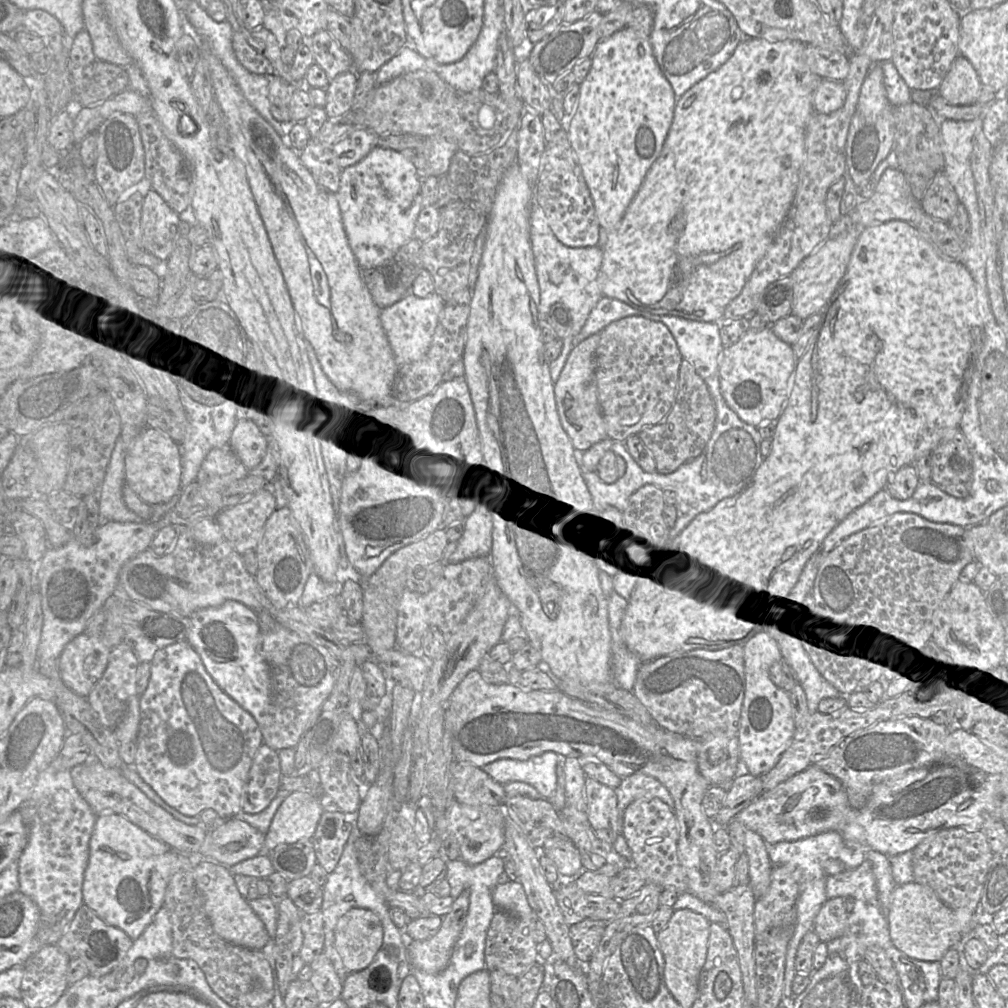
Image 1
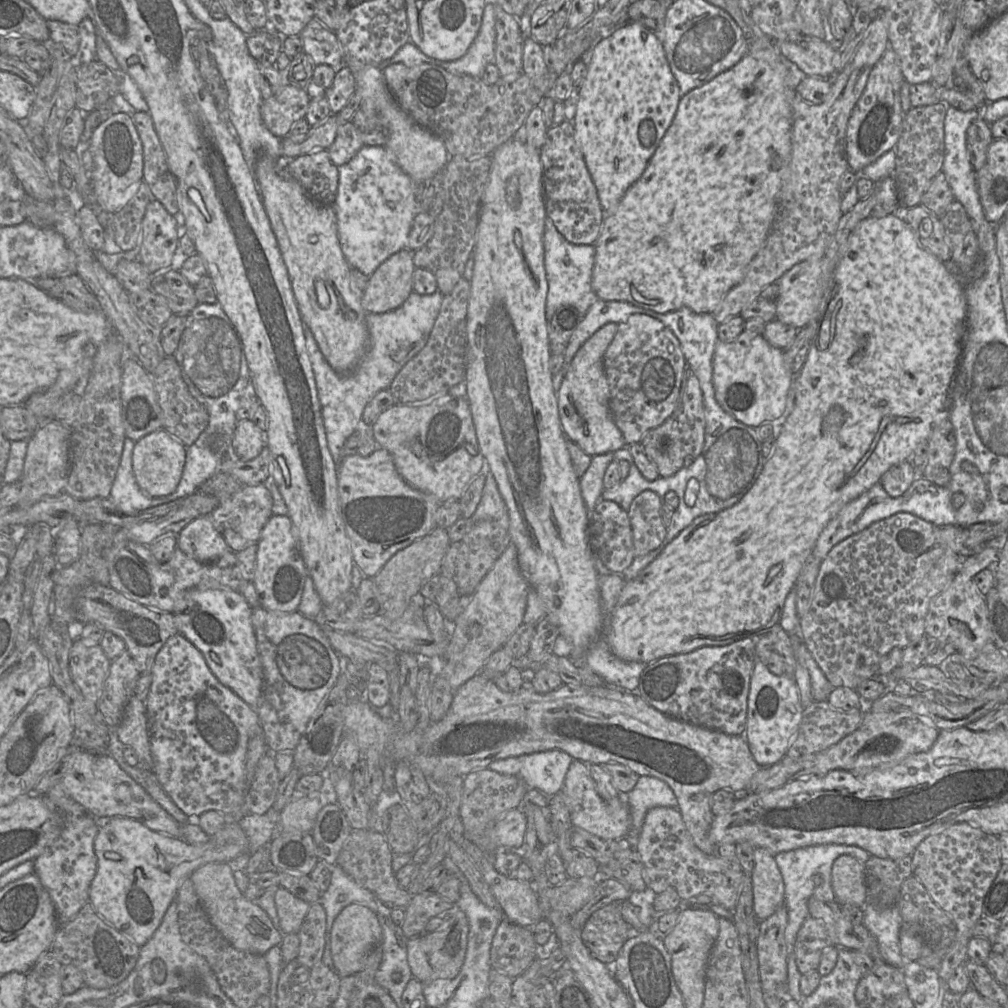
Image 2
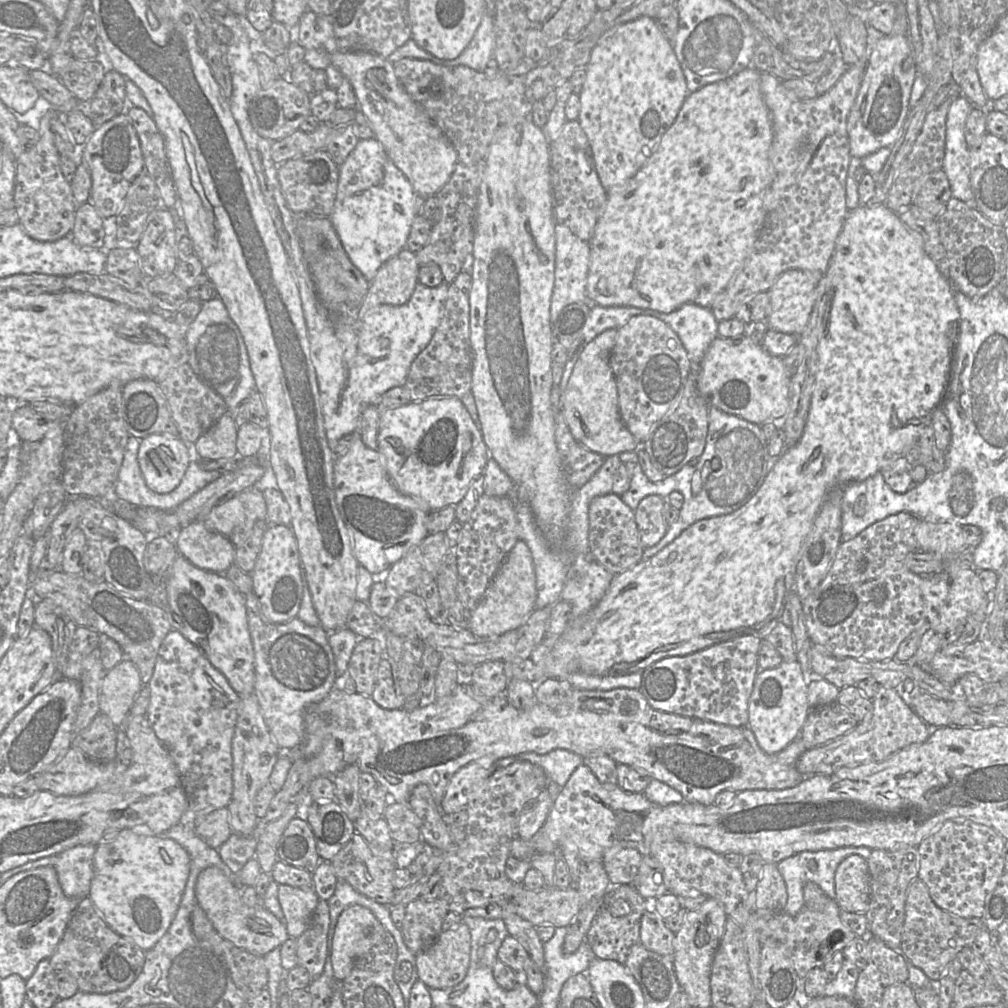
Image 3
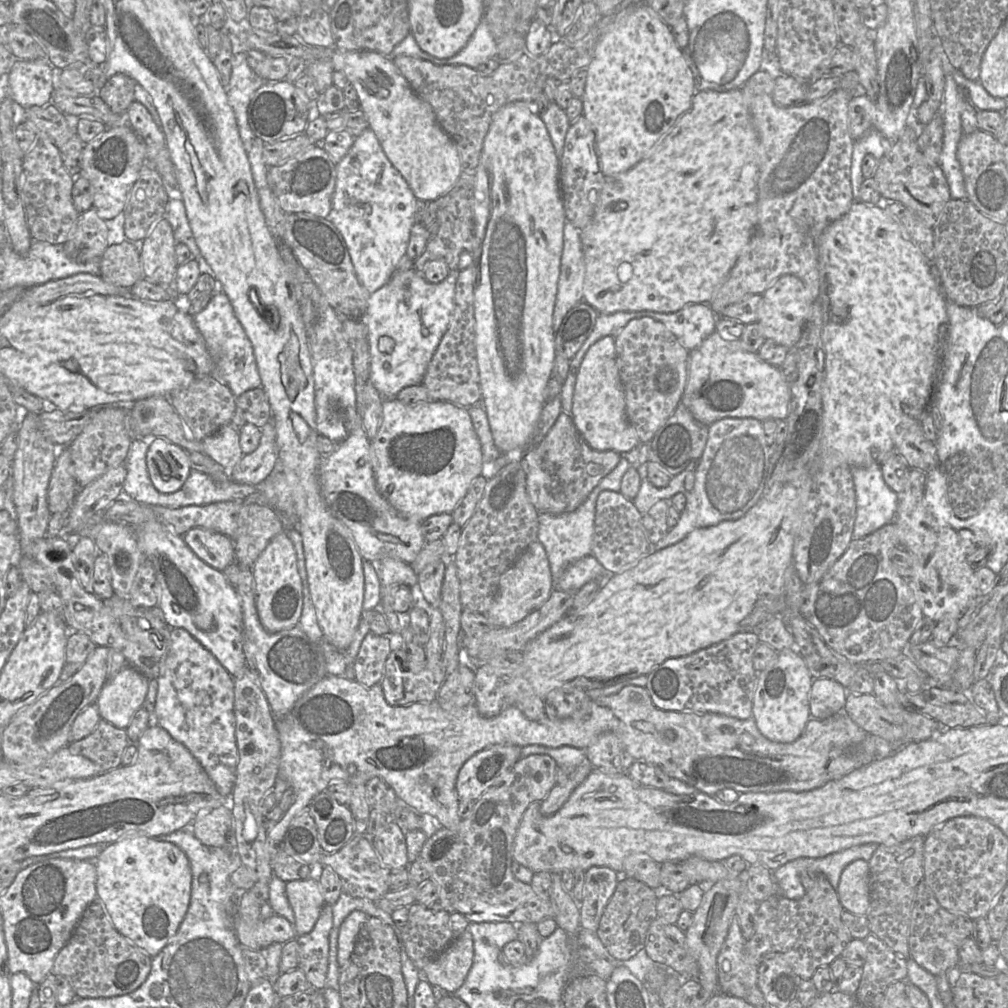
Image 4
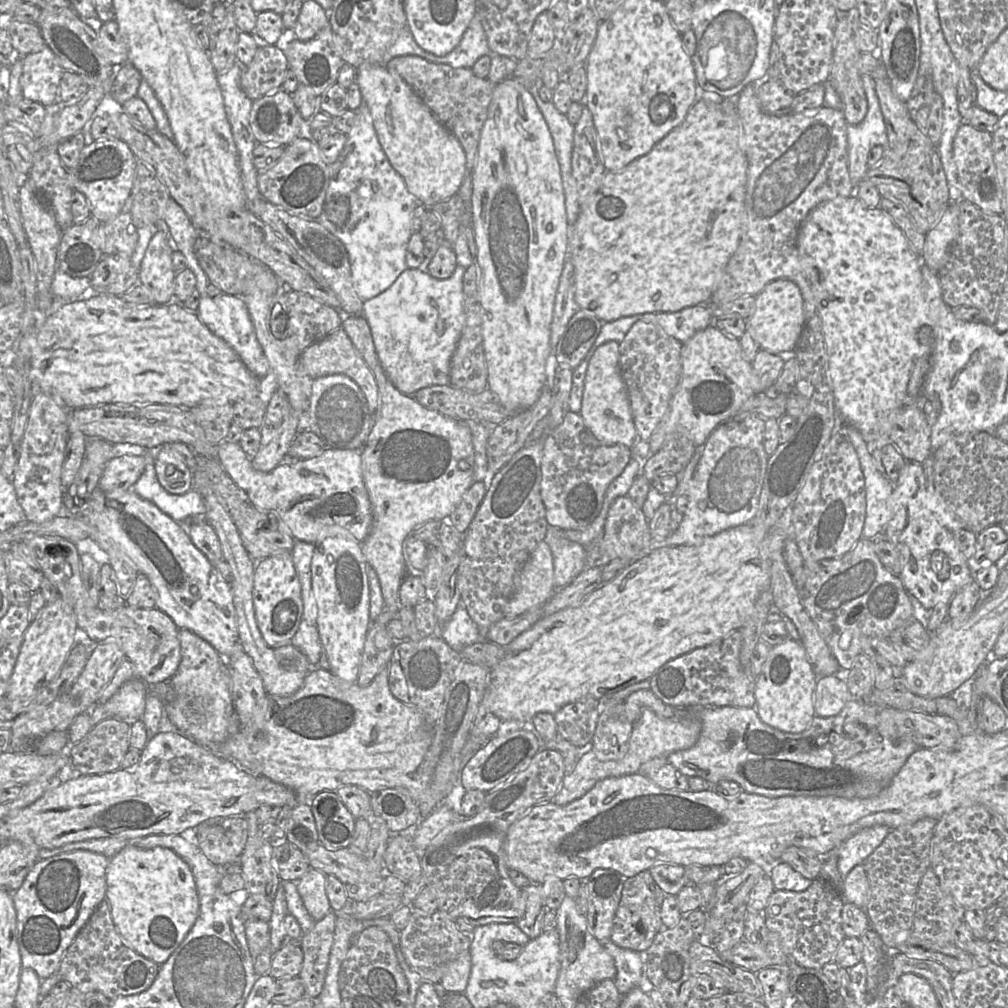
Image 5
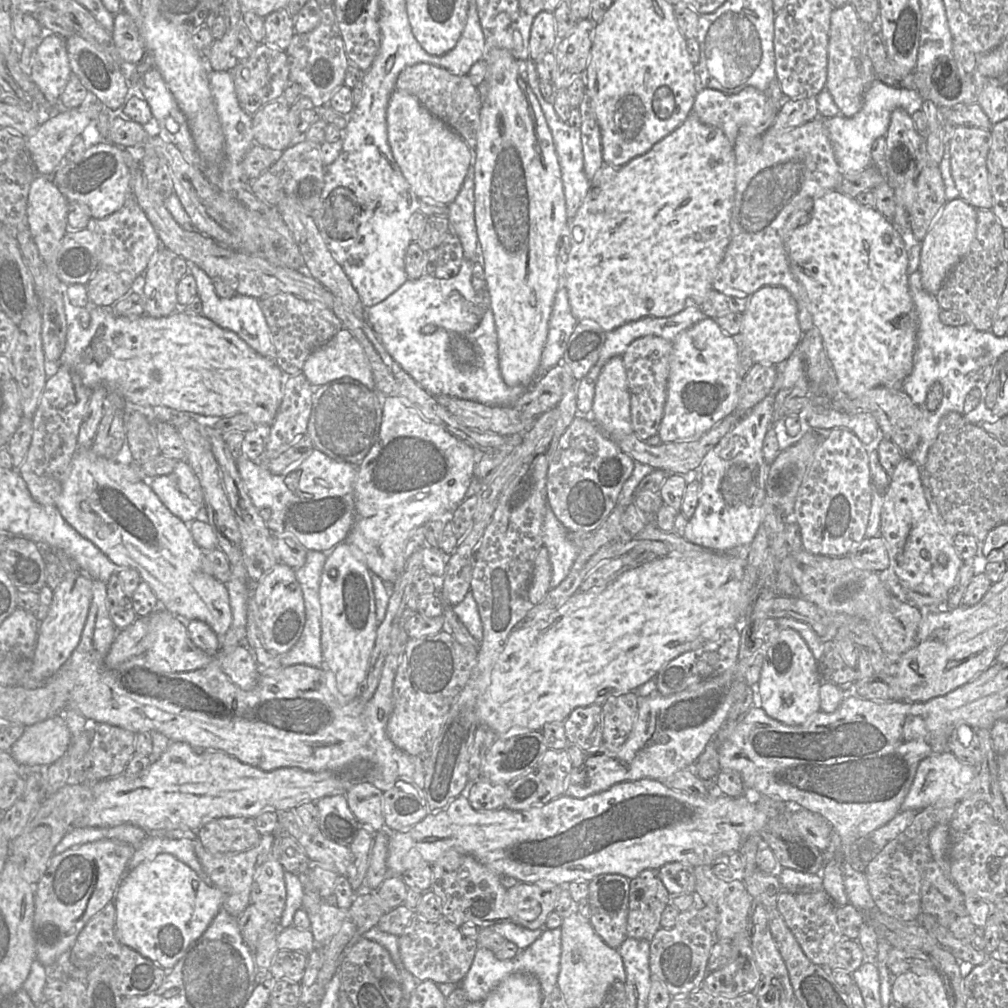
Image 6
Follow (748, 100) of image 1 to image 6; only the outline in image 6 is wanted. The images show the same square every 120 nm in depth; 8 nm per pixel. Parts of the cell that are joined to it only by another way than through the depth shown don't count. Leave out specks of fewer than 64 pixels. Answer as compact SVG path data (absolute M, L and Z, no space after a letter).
M690 115L672 133L655 144L647 153L632 159L622 167L604 164L590 181L590 189L571 219L567 217L563 237L559 238L558 269L561 286L568 292L572 314L578 321L593 320L605 332L643 317L669 317L681 312L687 305L700 305L713 288L717 268L730 239L730 219L735 195L735 155L733 144L716 127Z

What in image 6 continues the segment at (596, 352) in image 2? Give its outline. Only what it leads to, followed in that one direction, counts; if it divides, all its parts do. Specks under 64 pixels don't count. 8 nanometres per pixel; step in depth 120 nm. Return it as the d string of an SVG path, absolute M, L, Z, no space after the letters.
M612 357L602 367L589 416L608 436L624 436L634 432L627 374L622 357Z

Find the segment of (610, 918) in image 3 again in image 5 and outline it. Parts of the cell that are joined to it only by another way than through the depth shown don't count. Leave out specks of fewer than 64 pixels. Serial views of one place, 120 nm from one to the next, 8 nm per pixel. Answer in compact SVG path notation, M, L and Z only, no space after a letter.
M649 870L625 880L622 895L613 919L610 940L617 946L636 952L645 952L655 936L664 928L661 907L666 894L653 879Z

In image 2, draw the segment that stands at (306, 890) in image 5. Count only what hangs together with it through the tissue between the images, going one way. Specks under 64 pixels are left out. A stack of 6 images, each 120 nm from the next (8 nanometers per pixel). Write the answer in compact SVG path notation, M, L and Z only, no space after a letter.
M279 887L275 893L275 906L281 932L298 934L302 922L310 909L310 904L295 897L288 890Z

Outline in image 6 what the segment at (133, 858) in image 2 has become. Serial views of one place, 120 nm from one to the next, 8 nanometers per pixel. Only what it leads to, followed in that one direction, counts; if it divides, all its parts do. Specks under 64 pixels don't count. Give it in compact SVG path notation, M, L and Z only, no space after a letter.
M161 853L140 863L121 879L113 900L117 940L171 970L189 945L199 938L223 909L224 895L176 857Z

